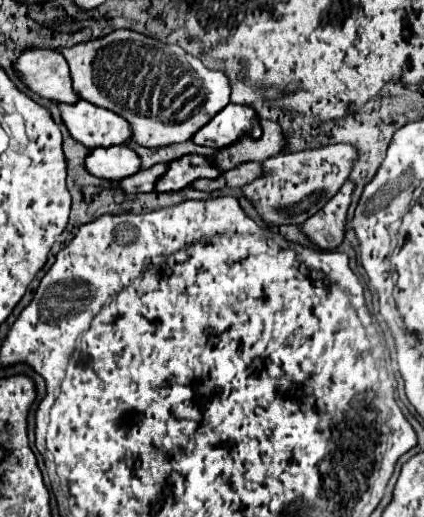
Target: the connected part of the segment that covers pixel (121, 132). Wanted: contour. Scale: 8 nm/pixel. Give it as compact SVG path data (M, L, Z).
M84 99L78 105L58 105L58 109L70 135L88 149L126 145L132 141L130 123L108 109Z

